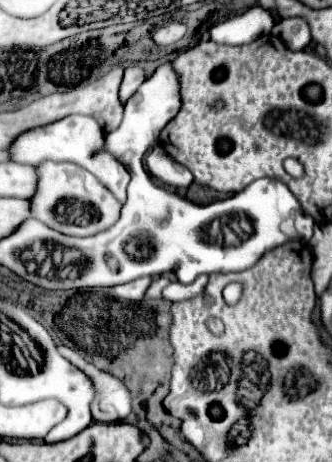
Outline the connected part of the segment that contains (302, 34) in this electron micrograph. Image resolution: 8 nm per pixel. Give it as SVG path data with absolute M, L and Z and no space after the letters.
M287 17L287 19L277 21L275 27L273 27L273 35L279 37L293 51L295 49L305 49L311 41L307 21L299 19L299 17Z

